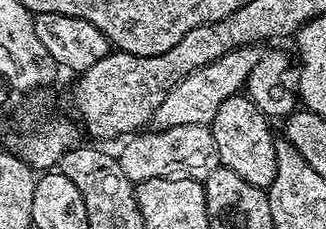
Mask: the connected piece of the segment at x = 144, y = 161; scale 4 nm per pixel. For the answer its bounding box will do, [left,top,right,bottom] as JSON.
[118,125,220,183]

